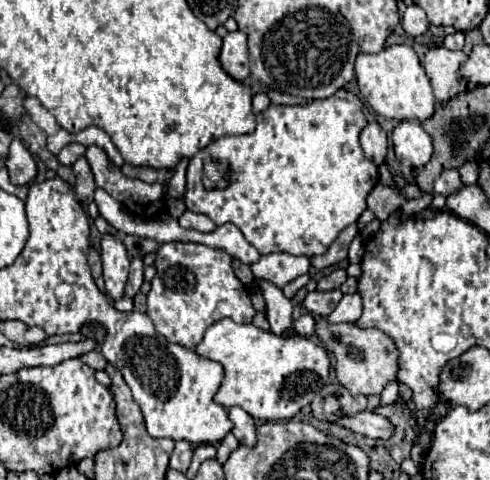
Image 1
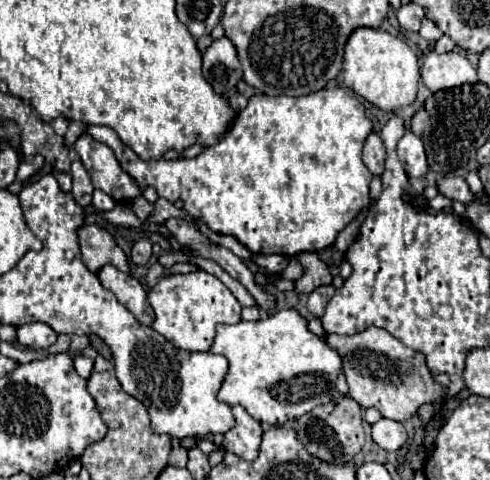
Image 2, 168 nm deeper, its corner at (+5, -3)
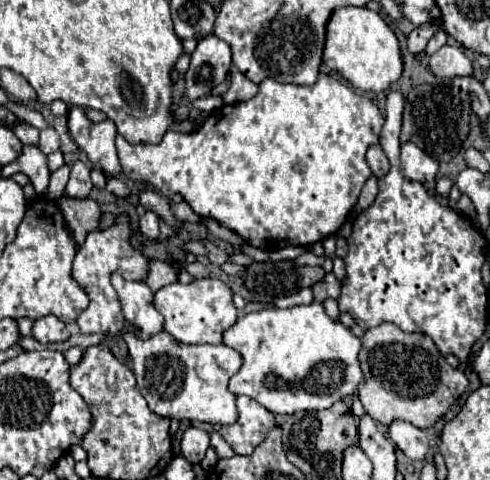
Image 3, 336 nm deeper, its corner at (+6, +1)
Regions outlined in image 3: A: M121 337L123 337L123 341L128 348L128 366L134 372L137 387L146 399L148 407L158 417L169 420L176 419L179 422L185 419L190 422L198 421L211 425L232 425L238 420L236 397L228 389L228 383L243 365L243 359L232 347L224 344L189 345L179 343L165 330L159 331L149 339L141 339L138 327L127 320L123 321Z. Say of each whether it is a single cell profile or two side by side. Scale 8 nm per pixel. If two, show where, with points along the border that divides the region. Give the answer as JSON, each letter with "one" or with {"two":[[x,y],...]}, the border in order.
{"A":"one"}

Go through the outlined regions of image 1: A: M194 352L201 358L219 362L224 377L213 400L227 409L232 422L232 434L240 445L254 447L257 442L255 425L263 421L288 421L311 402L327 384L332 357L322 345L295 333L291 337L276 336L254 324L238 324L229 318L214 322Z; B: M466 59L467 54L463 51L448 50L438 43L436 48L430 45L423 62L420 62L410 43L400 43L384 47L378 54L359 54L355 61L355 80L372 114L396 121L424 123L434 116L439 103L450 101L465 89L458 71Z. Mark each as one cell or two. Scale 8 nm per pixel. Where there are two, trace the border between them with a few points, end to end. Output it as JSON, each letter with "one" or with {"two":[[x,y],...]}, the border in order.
{"A":{"two":[[227,409],[237,405],[256,421]]},"B":{"two":[[422,62],[423,70],[430,80],[433,95],[439,102]]}}

